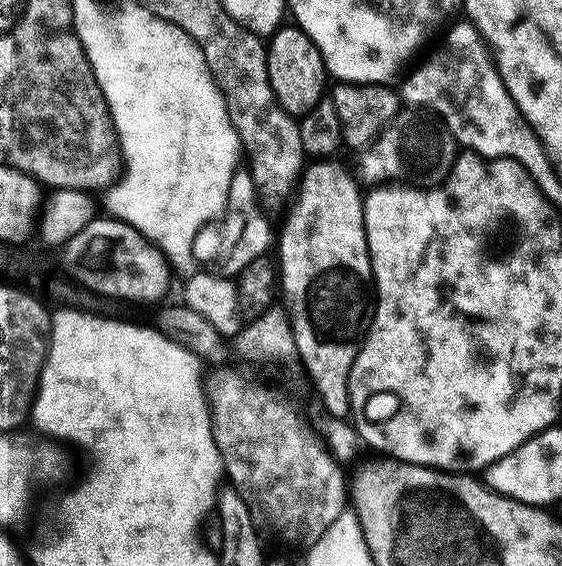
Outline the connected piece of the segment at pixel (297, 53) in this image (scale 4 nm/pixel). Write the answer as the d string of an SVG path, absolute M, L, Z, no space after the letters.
M297 26L286 27L279 27L278 31L269 37L266 50L268 78L278 105L291 116L301 118L305 112L312 110L312 106L316 106L316 102L324 98L328 88L328 73L324 58L312 38L308 38L308 34Z

